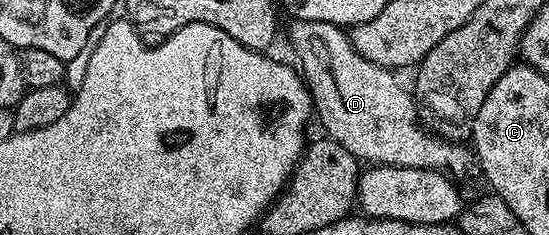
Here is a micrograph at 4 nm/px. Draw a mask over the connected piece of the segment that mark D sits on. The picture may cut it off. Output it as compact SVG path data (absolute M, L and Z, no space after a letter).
M292 20L291 24L291 49L299 56L298 68L301 70L301 76L307 86L307 90L311 92L311 100L313 102L314 112L317 114L317 121L323 124L323 129L330 140L341 143L341 147L345 147L345 151L349 151L360 162L370 163L372 166L393 165L400 169L438 169L447 174L452 179L460 179L459 177L476 176L477 158L466 144L458 141L445 141L442 137L435 136L430 129L424 127L419 119L419 107L415 104L415 98L412 90L407 89L398 81L396 74L389 69L382 69L377 63L369 63L369 59L365 59L365 55L361 55L353 47L350 36L340 26L333 23L325 23L324 21L297 21Z

